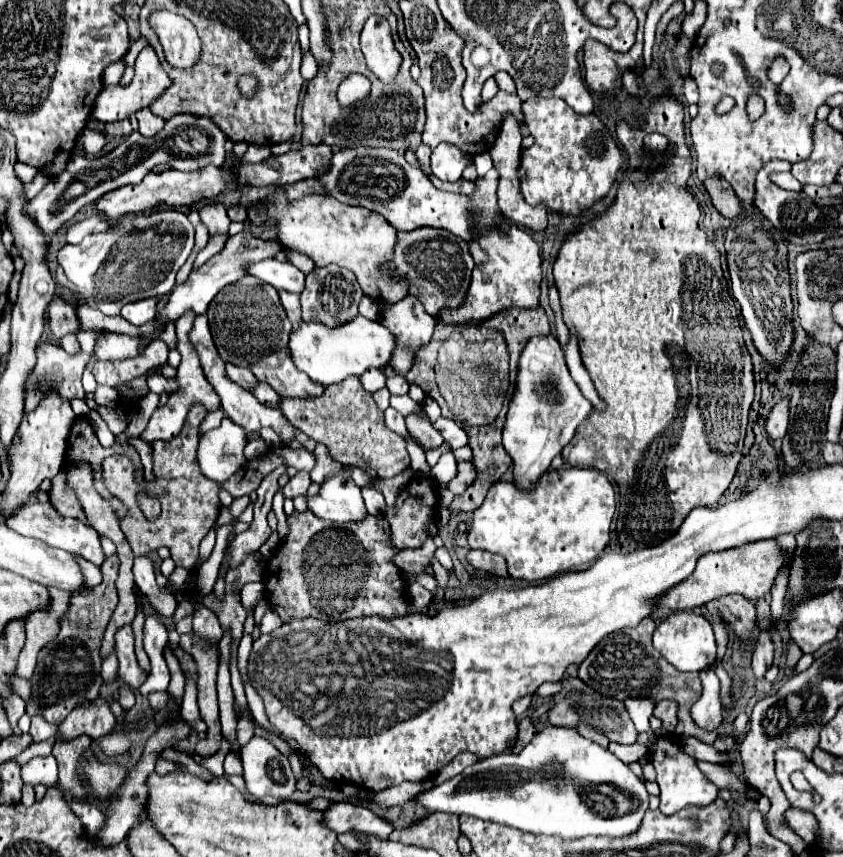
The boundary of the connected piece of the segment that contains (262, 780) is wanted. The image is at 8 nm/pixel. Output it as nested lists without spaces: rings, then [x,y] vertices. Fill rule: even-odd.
[[[253,736],[249,744],[241,748],[243,778],[247,790],[255,796],[279,796],[291,798],[295,792],[295,778],[289,766],[289,758],[283,756],[265,738]]]

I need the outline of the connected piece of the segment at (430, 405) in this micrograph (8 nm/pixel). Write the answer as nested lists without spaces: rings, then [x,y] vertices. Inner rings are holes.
[[[426,396],[425,400],[423,401],[423,408],[432,422],[441,417],[441,409],[437,402],[431,397]]]

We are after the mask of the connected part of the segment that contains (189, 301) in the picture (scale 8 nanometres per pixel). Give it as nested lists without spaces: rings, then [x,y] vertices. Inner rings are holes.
[[[245,222],[243,230],[241,230],[239,234],[235,234],[235,236],[231,236],[231,238],[225,242],[225,246],[223,246],[221,252],[217,252],[213,258],[209,258],[201,268],[193,270],[183,284],[179,284],[179,286],[173,288],[171,298],[169,298],[165,310],[157,316],[157,320],[163,322],[163,326],[165,326],[167,322],[175,322],[177,318],[181,318],[181,314],[183,314],[185,310],[193,310],[195,314],[203,314],[203,312],[207,310],[209,302],[215,298],[215,294],[217,294],[223,286],[237,282],[237,280],[245,274],[245,272],[243,272],[243,264],[257,264],[259,260],[275,258],[275,254],[279,254],[279,252],[283,252],[283,244],[279,244],[279,242],[275,242],[275,240],[259,240],[257,236],[251,236],[251,232],[249,232],[249,222]]]

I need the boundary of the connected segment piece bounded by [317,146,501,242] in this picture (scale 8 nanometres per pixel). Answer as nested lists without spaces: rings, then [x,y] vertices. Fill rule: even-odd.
[[[359,146],[339,150],[333,154],[327,172],[321,172],[317,180],[323,184],[323,190],[335,200],[377,212],[397,230],[415,230],[421,226],[431,226],[443,228],[469,242],[485,226],[497,224],[497,216],[501,214],[495,194],[499,172],[495,172],[495,168],[491,168],[487,176],[475,180],[477,192],[473,196],[463,196],[437,190],[421,170],[405,162],[403,154],[389,148]]]

